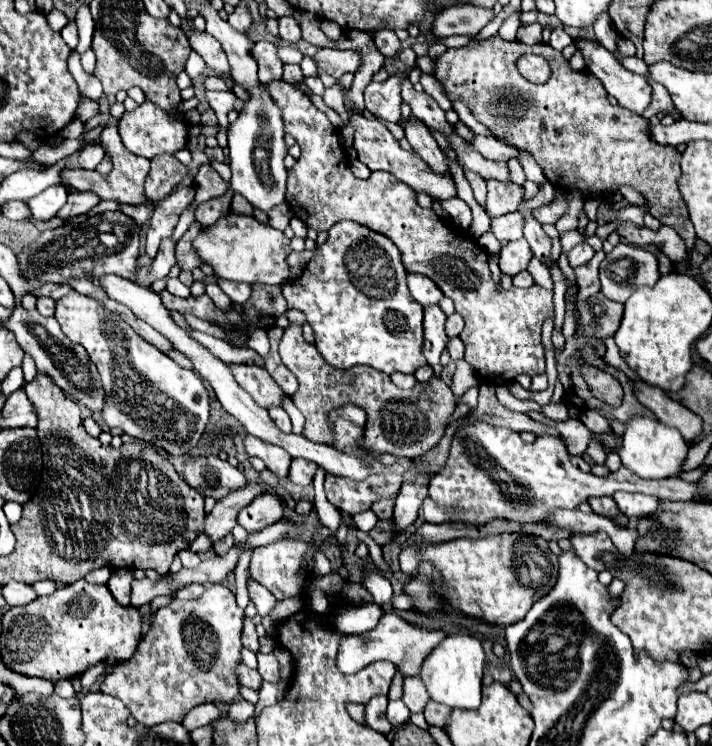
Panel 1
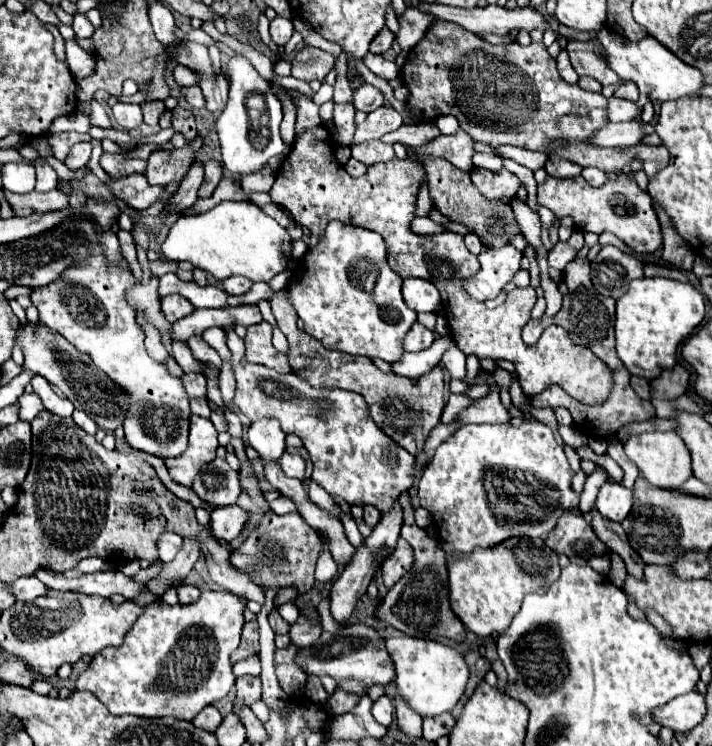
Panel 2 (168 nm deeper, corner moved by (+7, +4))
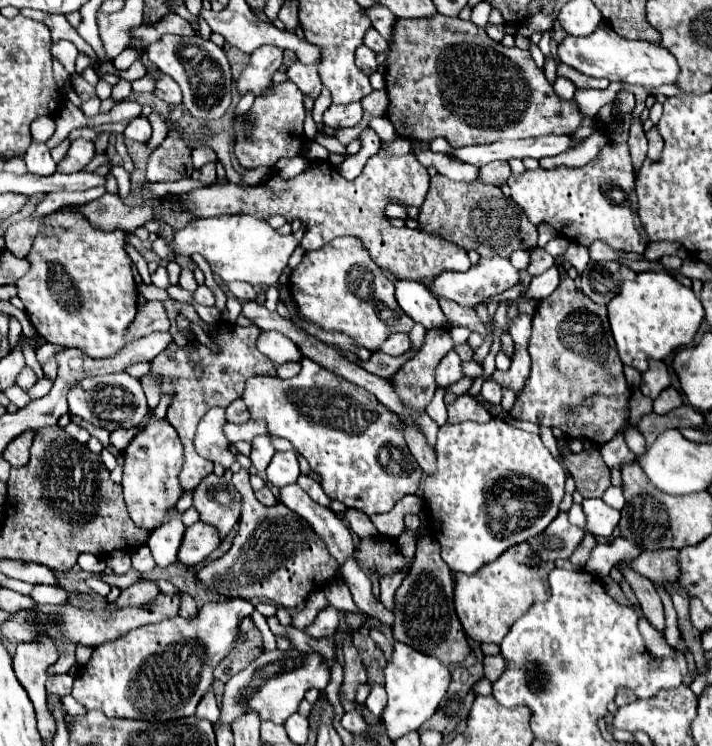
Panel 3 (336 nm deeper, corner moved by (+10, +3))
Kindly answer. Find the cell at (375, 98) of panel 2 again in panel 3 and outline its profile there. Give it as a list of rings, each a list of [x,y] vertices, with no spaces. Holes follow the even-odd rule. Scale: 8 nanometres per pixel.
[[[348,103],[348,105],[330,105],[324,111],[324,125],[336,129],[336,127],[356,127],[362,119],[362,103]]]

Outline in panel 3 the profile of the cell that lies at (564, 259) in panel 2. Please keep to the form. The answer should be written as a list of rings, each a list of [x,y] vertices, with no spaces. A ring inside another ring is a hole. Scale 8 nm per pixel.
[[[534,249],[530,253],[530,265],[528,265],[528,273],[534,275],[542,275],[544,271],[548,271],[554,265],[554,257],[550,253],[546,253],[544,249]]]

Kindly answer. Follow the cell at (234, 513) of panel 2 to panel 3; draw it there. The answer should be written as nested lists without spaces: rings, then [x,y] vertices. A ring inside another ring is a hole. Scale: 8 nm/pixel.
[[[198,521],[186,529],[182,549],[178,551],[178,559],[184,565],[194,567],[194,565],[202,563],[214,549],[218,549],[218,545],[220,545],[218,529]]]

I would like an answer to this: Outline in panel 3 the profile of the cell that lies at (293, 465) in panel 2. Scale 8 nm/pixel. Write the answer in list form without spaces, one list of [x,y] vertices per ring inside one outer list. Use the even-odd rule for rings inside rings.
[[[284,451],[284,453],[276,453],[266,469],[266,475],[268,475],[268,481],[276,487],[282,487],[282,485],[288,485],[288,483],[294,483],[300,475],[300,469],[298,469],[298,457],[294,451]]]

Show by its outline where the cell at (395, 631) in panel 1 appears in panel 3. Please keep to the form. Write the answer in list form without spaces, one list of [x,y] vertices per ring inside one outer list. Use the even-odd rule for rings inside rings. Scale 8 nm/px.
[[[274,649],[274,651],[264,651],[258,659],[254,659],[242,673],[236,673],[234,677],[230,677],[230,681],[226,683],[226,689],[224,689],[224,699],[222,699],[222,713],[220,713],[220,721],[216,723],[216,725],[220,725],[220,723],[232,723],[236,717],[240,717],[242,713],[246,713],[246,709],[258,709],[258,713],[260,713],[260,719],[270,719],[270,721],[274,721],[274,723],[284,723],[292,713],[296,713],[298,711],[298,703],[304,699],[304,693],[308,691],[308,689],[312,689],[312,687],[316,687],[318,691],[324,691],[326,689],[326,685],[330,683],[330,665],[328,665],[328,661],[326,661],[326,657],[322,657],[320,653],[304,653],[304,651],[296,651],[296,649],[290,649],[290,651],[280,651],[280,649]]]

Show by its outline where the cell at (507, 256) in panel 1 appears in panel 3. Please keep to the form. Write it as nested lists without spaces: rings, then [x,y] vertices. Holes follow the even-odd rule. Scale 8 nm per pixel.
[[[480,257],[480,261],[476,265],[472,265],[464,273],[456,273],[456,271],[442,273],[440,277],[434,279],[434,285],[430,285],[430,289],[432,289],[432,293],[438,293],[438,295],[442,295],[446,299],[452,299],[452,301],[456,301],[460,305],[474,307],[476,303],[482,303],[482,301],[486,301],[486,299],[490,299],[494,295],[504,293],[506,289],[510,289],[518,281],[520,281],[520,275],[512,267],[510,259],[506,259],[506,257],[490,257],[490,259]]]

